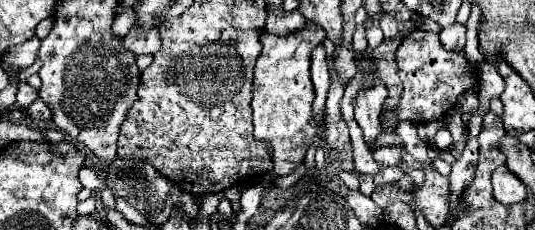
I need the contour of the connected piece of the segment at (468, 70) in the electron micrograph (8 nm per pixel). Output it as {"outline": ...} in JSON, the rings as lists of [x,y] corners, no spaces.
{"outline":[[[413,29],[397,47],[395,59],[399,67],[399,77],[403,81],[403,95],[399,99],[399,107],[381,117],[381,125],[385,127],[385,131],[393,131],[397,121],[401,119],[411,123],[437,121],[457,105],[459,97],[465,91],[473,91],[473,95],[479,97],[475,67],[467,61],[463,51],[447,51],[439,41],[439,35],[433,31]]]}

